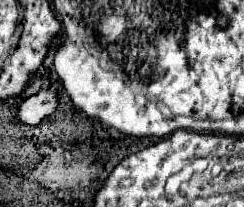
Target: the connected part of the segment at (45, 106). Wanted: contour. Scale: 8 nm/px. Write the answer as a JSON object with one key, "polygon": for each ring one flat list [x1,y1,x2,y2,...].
{"polygon":[[39,92,35,96,29,96,21,102,21,106,17,108,17,118,19,122,27,124,27,126,35,126,39,124,45,116,49,116,53,110,57,108,57,98,53,92]]}

